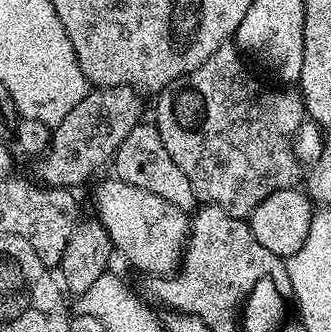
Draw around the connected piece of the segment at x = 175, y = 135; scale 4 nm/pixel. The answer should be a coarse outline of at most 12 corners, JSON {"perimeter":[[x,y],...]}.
{"perimeter":[[234,42],[158,92],[196,200],[247,219],[300,182],[298,90]]}

